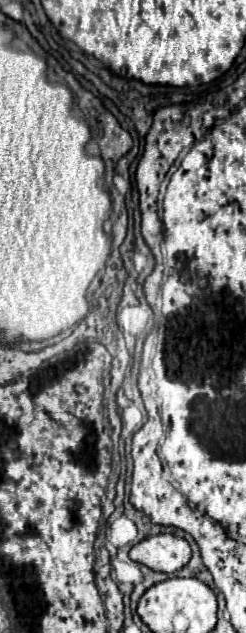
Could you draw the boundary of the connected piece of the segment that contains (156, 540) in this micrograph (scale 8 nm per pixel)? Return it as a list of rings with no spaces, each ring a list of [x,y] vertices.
[[[158,534],[138,542],[130,550],[130,558],[138,564],[146,564],[150,570],[174,574],[190,562],[190,546],[184,538],[172,534]]]

